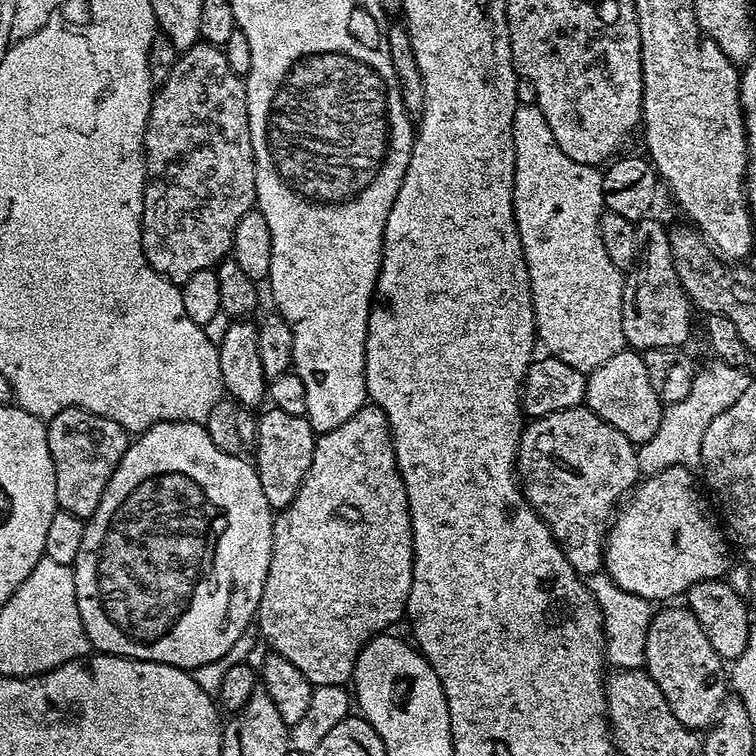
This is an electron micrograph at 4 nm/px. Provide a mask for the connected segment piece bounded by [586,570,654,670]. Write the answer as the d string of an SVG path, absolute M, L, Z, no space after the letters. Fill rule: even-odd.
M604 570L589 576L586 580L596 606L600 611L600 622L604 629L604 651L607 663L616 670L640 670L644 668L646 634L654 615L654 608L649 601L638 594L627 593L611 581Z

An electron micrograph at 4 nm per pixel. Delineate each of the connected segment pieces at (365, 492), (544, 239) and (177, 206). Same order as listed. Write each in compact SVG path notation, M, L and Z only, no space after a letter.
M368 402L342 426L317 435L310 470L294 494L294 502L275 513L270 570L254 624L263 643L265 640L275 655L298 666L313 686L347 685L360 651L374 637L387 633L400 616L402 620L411 585L412 519L406 486L396 468L392 427L384 411Z
M535 103L520 104L514 110L512 137L512 213L518 226L518 238L522 242L522 254L526 258L532 287L536 335L547 355L557 356L559 360L566 362L566 366L574 366L574 370L587 374L626 348L622 330L624 276L622 269L610 262L610 254L606 254L606 246L602 246L600 237L600 217L606 211L602 194L602 172L599 167L574 162L574 158L566 158L566 154L562 154L562 146L554 142L554 134L550 134L550 126Z
M198 42L192 48L185 48L176 57L176 65L174 70L170 70L170 74L162 82L162 86L155 89L152 97L152 105L150 106L150 114L148 115L148 121L144 127L144 175L146 177L144 181L144 218L141 223L140 229L142 230L142 250L144 251L144 257L150 262L152 269L158 273L159 276L165 276L167 280L172 281L173 284L183 285L194 274L198 274L202 270L207 268L215 269L216 265L221 260L225 259L232 251L232 243L234 242L234 230L238 230L238 222L242 222L244 215L250 211L253 211L256 202L256 159L254 158L254 146L250 142L250 118L248 117L248 85L238 74L234 74L234 70L230 70L230 62L226 62L226 54L223 47L214 44L205 44Z

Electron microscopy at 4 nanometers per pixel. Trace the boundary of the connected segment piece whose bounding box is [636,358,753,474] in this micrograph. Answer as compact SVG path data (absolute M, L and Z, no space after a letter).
M715 358L709 359L709 364L699 369L694 378L694 386L690 386L690 394L682 398L682 402L667 405L658 422L658 431L636 449L638 466L641 473L661 473L668 467L694 466L700 464L702 454L702 438L706 438L706 426L722 414L722 410L730 410L734 402L742 395L742 390L750 386L753 377L746 374L744 368L726 366L726 362Z

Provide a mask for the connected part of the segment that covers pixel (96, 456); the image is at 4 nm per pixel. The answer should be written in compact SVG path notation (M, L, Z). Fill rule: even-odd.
M67 408L52 417L46 424L48 430L48 445L50 458L54 462L54 478L56 479L56 502L63 511L81 518L87 518L98 510L98 502L102 502L102 494L122 458L126 454L130 443L129 433L125 432L118 422L93 412L86 412L83 408Z

